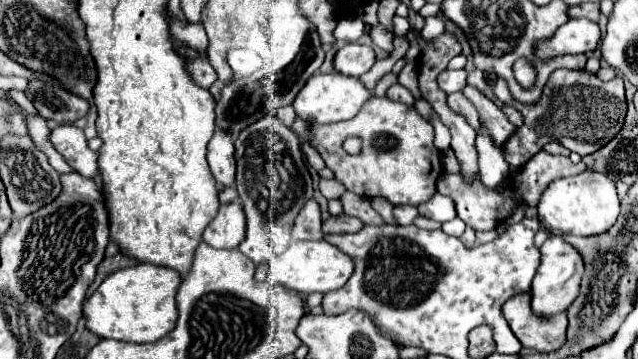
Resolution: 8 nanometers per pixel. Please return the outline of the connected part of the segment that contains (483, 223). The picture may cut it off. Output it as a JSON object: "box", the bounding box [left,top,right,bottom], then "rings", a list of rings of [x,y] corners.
{"box":[438,150,586,232],"rings":[[[540,150],[534,158],[530,158],[530,162],[526,162],[526,166],[518,168],[514,174],[510,174],[496,188],[486,188],[478,174],[472,178],[472,182],[466,182],[460,172],[458,174],[444,172],[438,178],[438,192],[446,194],[446,196],[450,196],[454,200],[458,218],[462,218],[466,222],[466,226],[470,226],[476,232],[478,230],[486,232],[486,230],[494,230],[498,224],[506,222],[508,216],[512,214],[512,210],[520,202],[524,202],[528,206],[536,206],[540,196],[542,196],[542,192],[546,190],[546,186],[552,180],[562,178],[562,176],[574,176],[574,174],[580,174],[582,170],[586,170],[586,166],[582,162],[580,164],[572,164],[570,158],[566,158],[566,156],[552,156],[552,154],[544,152],[544,150]]]}

